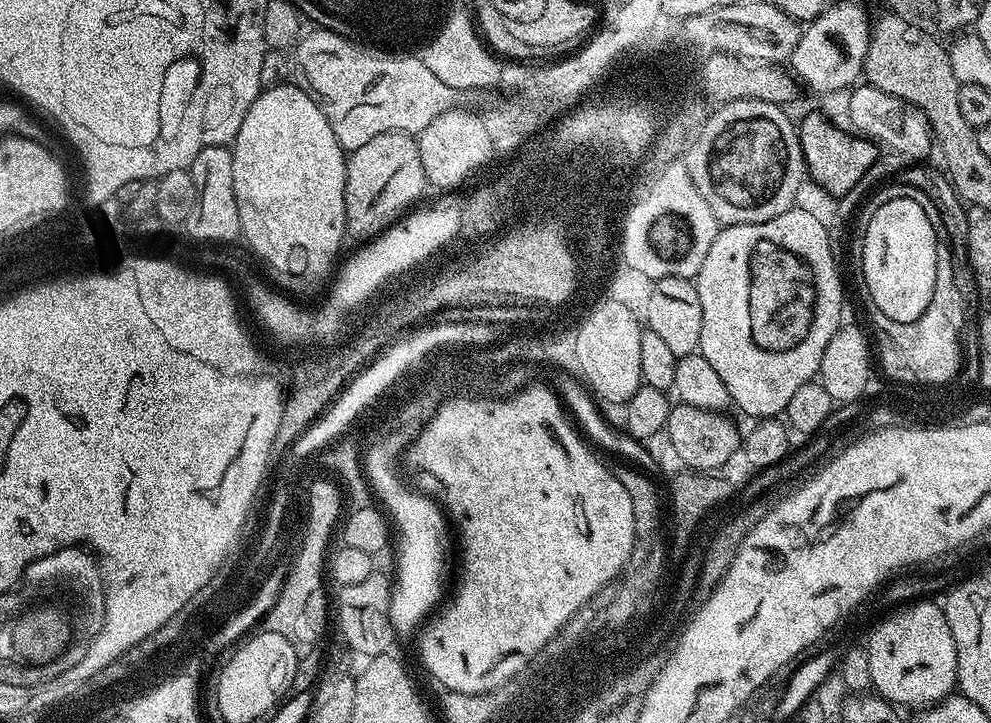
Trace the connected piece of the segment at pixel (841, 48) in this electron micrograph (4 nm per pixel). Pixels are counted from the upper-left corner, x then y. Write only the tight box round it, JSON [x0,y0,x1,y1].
[790,23,868,93]

